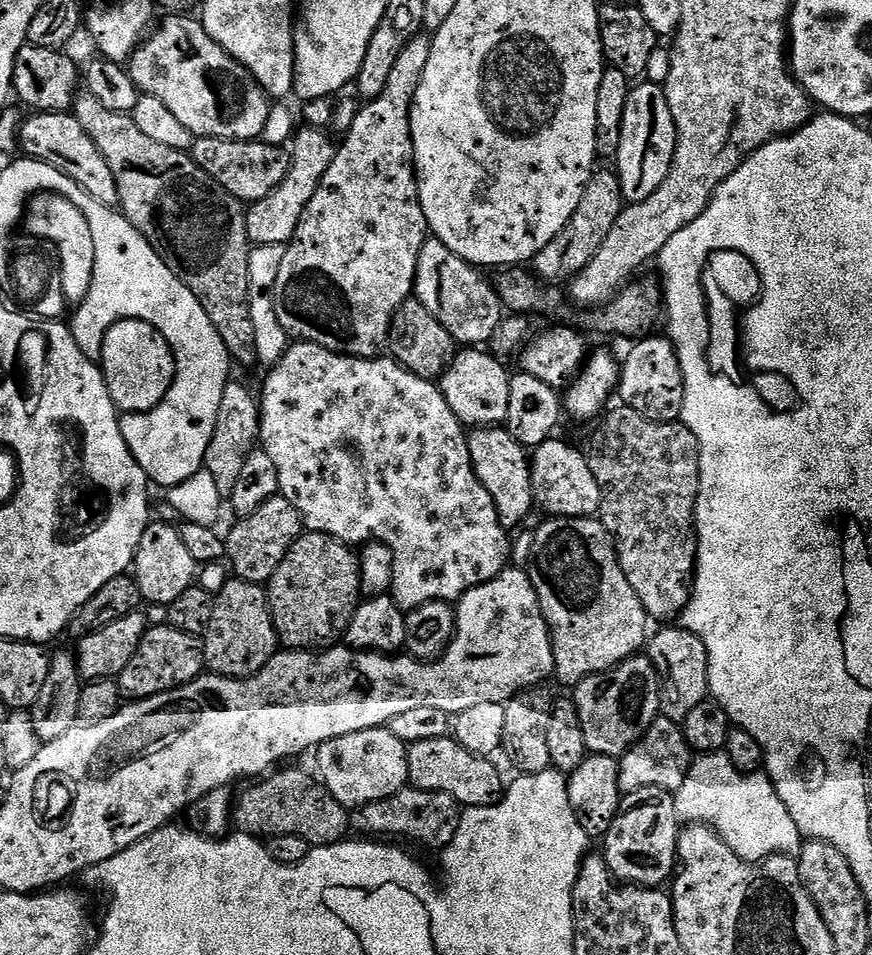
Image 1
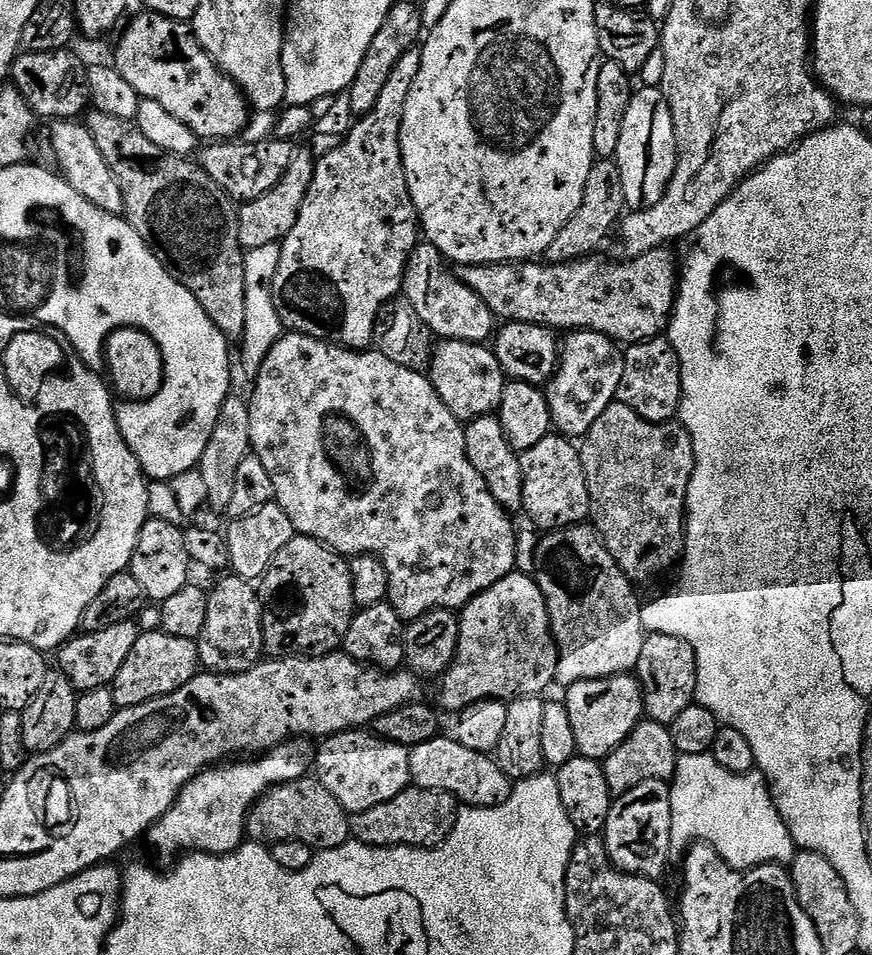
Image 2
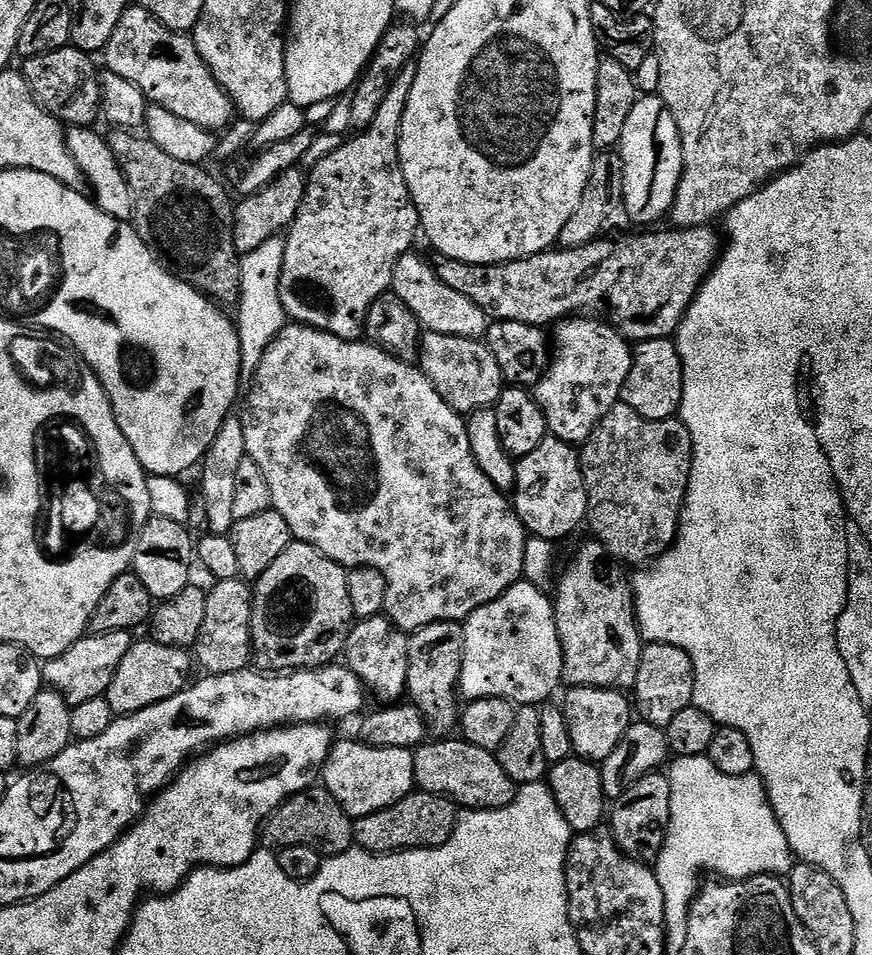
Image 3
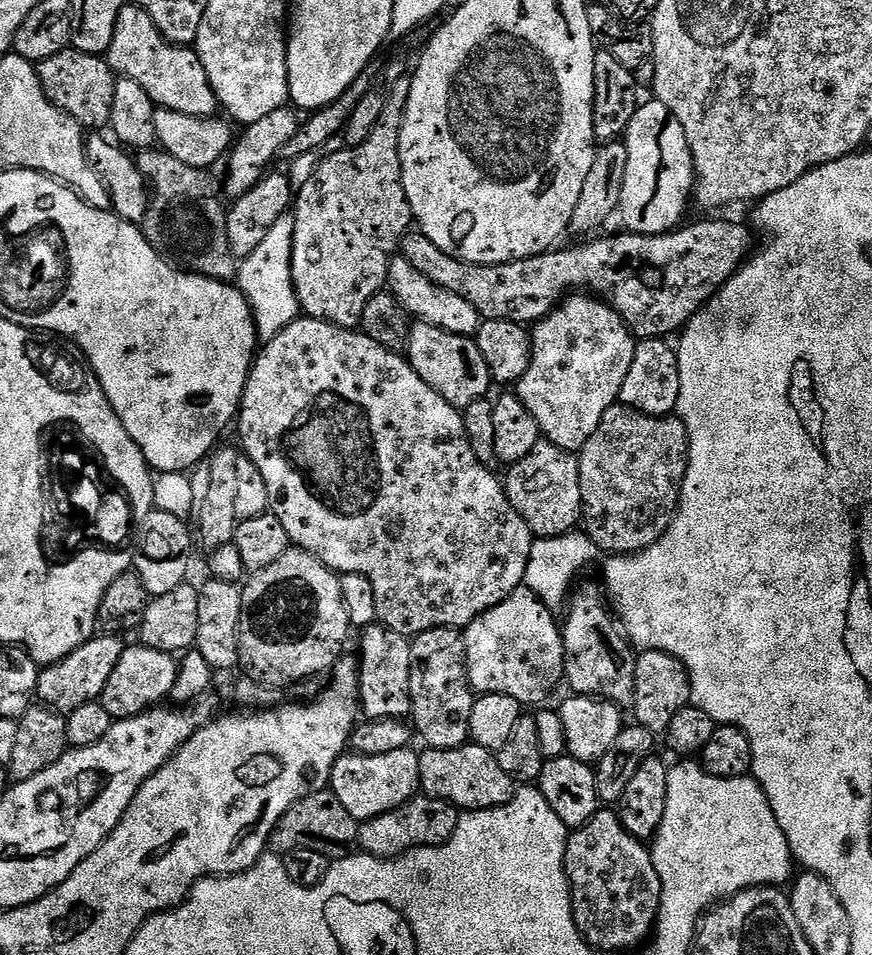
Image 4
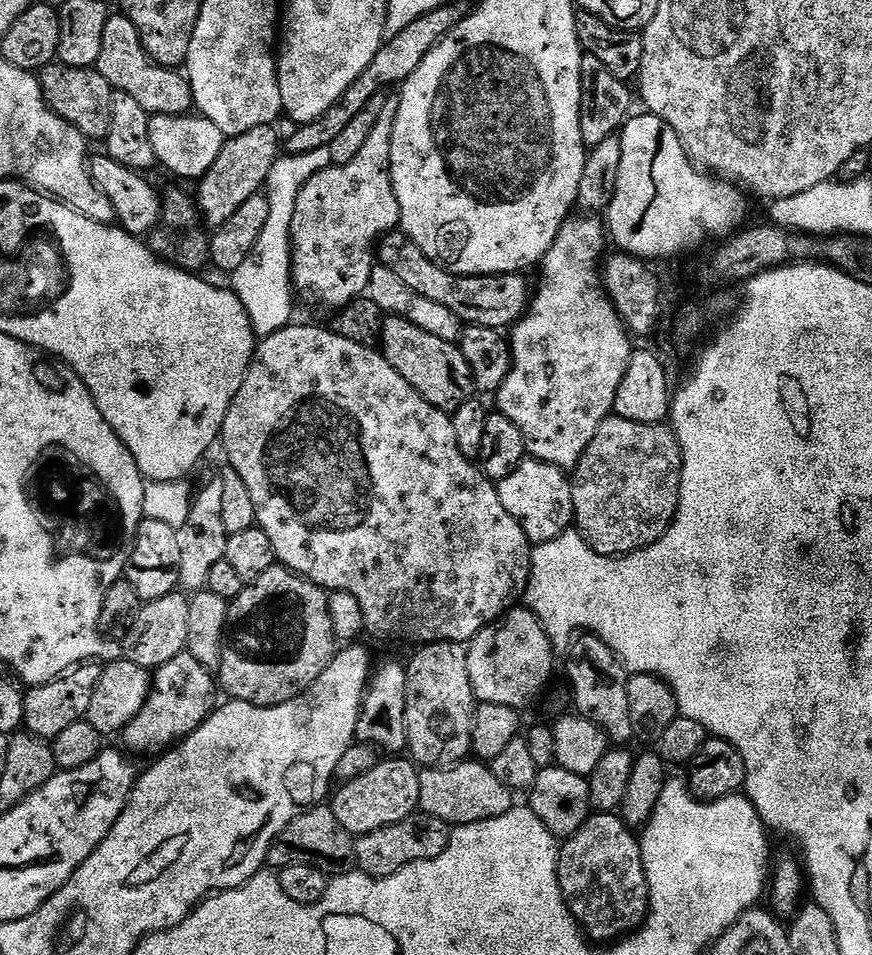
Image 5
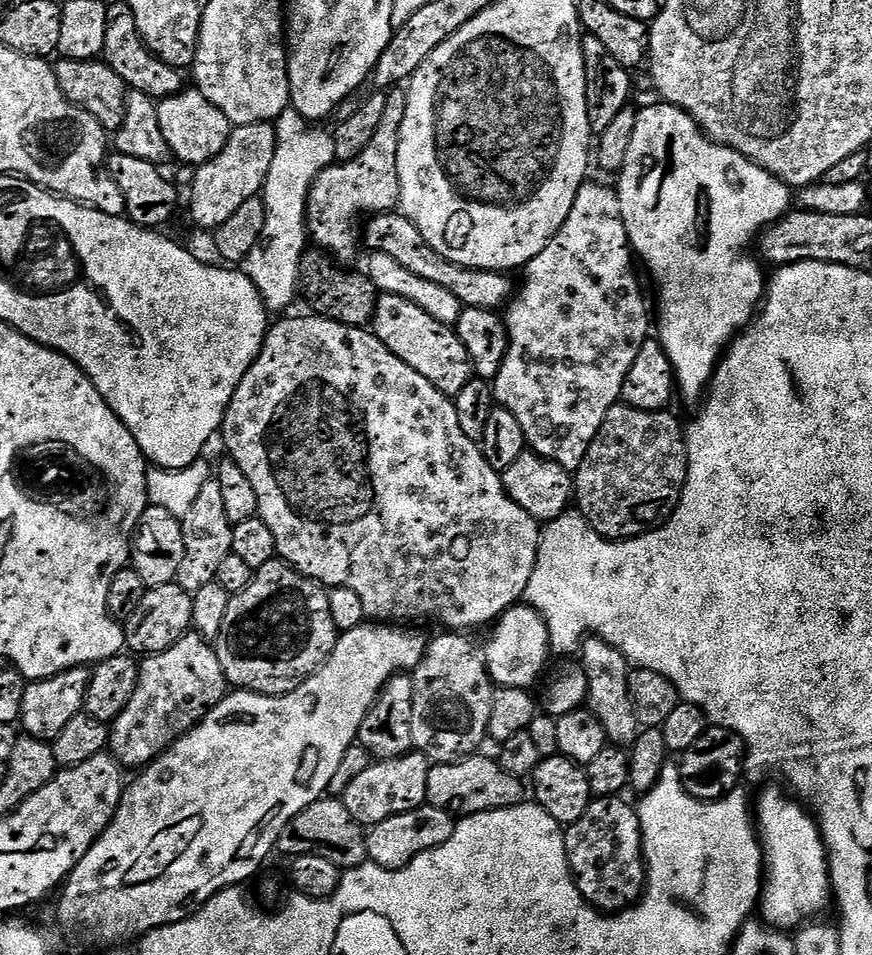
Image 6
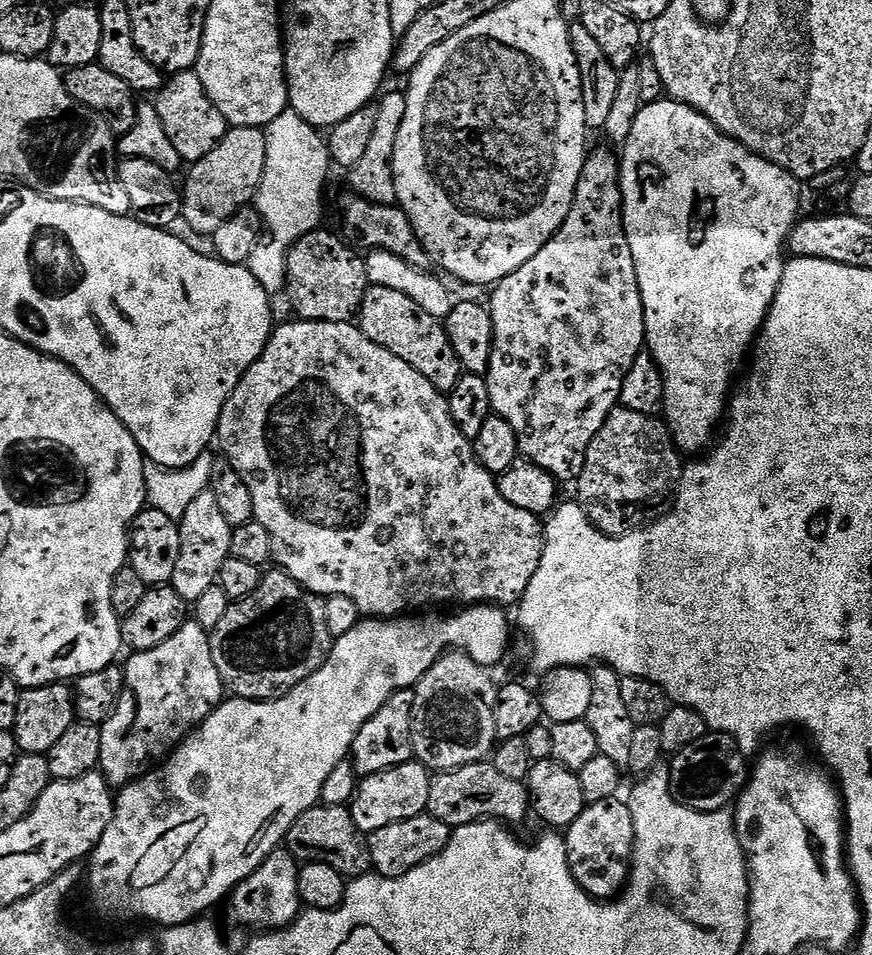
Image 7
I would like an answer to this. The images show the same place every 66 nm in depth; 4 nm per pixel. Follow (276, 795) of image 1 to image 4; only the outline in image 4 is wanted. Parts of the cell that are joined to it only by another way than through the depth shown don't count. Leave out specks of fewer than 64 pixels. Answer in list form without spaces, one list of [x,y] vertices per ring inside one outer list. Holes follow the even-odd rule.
[[[331,790],[315,792],[299,800],[278,822],[272,832],[271,847],[276,850],[309,848],[329,858],[339,858],[349,851],[351,844],[358,840],[358,821],[346,811],[346,806],[338,802]]]

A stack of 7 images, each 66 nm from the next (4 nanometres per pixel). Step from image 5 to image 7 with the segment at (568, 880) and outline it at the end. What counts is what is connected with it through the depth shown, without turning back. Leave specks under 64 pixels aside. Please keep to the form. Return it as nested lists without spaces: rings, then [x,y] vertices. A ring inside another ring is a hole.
[[[620,798],[588,804],[563,833],[566,854],[574,878],[591,896],[609,901],[624,891],[632,875],[632,853],[636,851],[633,809]]]

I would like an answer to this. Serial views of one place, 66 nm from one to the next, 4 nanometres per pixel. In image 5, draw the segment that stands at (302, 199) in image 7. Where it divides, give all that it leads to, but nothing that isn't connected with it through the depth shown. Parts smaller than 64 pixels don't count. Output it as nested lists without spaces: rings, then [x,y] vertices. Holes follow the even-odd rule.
[[[331,147],[300,150],[292,155],[296,156],[281,155],[273,169],[270,170],[266,183],[266,190],[271,200],[270,218],[266,220],[266,226],[262,226],[262,234],[250,258],[246,258],[246,262],[242,262],[242,266],[238,266],[230,276],[231,287],[236,289],[241,299],[244,300],[252,319],[253,328],[257,337],[260,338],[274,334],[293,323],[292,223],[294,222],[294,210],[298,206],[298,194],[302,194],[306,182],[310,182],[314,174],[318,174],[323,168],[333,163]]]

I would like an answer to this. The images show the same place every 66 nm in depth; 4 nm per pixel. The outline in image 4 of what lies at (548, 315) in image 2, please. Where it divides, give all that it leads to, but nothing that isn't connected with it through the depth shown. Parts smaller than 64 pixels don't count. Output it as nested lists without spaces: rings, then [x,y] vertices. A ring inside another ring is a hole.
[[[700,220],[697,224],[687,224],[660,236],[640,236],[637,232],[627,230],[621,231],[621,236],[601,235],[580,242],[577,248],[560,246],[540,256],[511,260],[505,264],[471,264],[465,260],[455,260],[450,254],[438,250],[438,246],[434,246],[434,242],[430,242],[430,238],[423,234],[405,236],[402,254],[412,263],[414,270],[418,270],[418,274],[450,290],[450,294],[458,294],[458,298],[466,298],[466,302],[470,302],[470,306],[474,306],[474,310],[478,310],[484,320],[509,320],[515,324],[532,326],[548,316],[557,303],[569,294],[587,290],[609,304],[624,319],[624,325],[637,341],[658,340],[671,337],[671,332],[679,333],[692,319],[692,315],[699,312],[739,270],[754,248],[753,229],[748,229],[744,224],[735,224],[732,220]]]

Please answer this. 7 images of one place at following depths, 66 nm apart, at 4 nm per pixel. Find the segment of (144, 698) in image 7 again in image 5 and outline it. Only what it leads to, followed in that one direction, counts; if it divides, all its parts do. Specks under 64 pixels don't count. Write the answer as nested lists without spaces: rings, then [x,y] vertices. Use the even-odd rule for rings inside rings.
[[[185,650],[155,669],[152,692],[146,706],[138,710],[138,716],[126,729],[130,747],[137,748],[140,752],[148,752],[151,748],[167,749],[190,735],[207,716],[212,715],[218,704],[218,680],[213,669],[211,672],[195,654],[197,655],[195,651]]]

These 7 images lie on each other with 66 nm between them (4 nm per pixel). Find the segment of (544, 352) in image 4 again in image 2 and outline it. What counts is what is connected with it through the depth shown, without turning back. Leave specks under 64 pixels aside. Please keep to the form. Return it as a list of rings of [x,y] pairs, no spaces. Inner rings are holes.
[[[570,332],[563,337],[560,349],[560,362],[556,372],[546,385],[546,395],[555,431],[561,436],[582,438],[602,418],[602,414],[616,400],[616,391],[622,382],[624,358],[615,340],[597,332]]]

